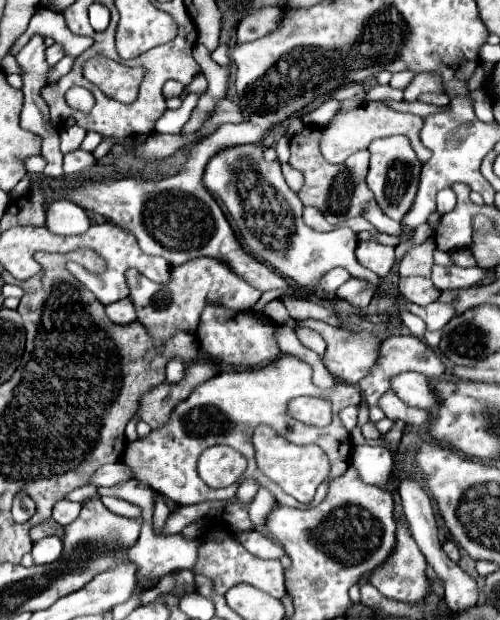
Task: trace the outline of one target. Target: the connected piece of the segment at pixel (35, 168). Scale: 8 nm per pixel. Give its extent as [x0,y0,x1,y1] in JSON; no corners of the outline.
[24,156,46,174]

